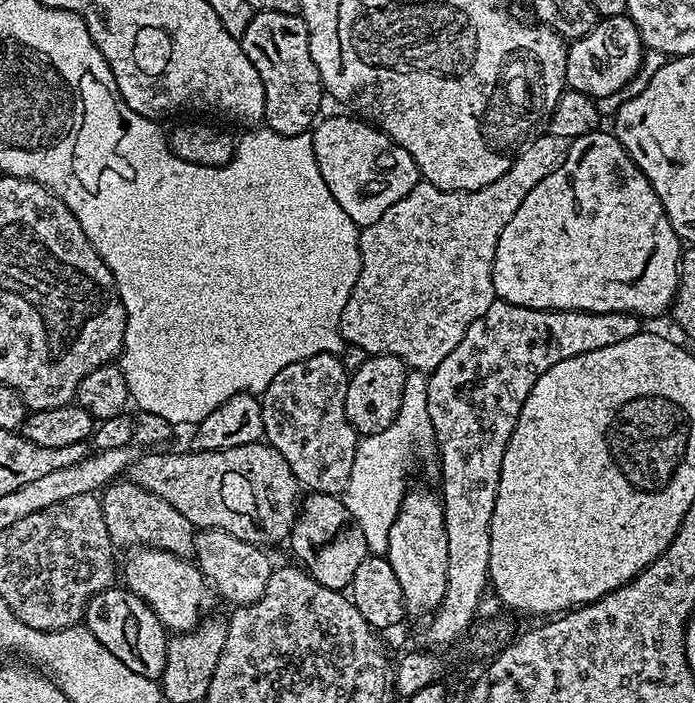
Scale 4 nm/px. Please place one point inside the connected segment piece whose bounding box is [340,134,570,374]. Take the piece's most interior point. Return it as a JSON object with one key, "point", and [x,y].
{"point":[426,266]}

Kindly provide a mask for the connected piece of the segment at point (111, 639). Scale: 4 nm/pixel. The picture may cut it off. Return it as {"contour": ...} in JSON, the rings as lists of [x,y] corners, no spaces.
{"contour":[[[123,586],[107,588],[90,598],[90,602],[84,607],[82,624],[90,630],[90,634],[94,634],[94,638],[98,638],[98,642],[102,642],[102,646],[106,646],[106,650],[110,650],[110,654],[114,654],[114,658],[118,658],[118,662],[130,666],[134,674],[142,674],[142,678],[159,681],[166,666],[166,650],[170,636],[158,614],[154,614],[154,610],[145,600]]]}

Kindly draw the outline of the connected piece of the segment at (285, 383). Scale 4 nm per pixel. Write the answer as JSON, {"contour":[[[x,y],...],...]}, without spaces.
{"contour":[[[319,352],[310,358],[302,358],[302,362],[294,362],[278,370],[278,374],[274,374],[274,382],[270,382],[270,386],[266,386],[259,397],[264,423],[263,439],[274,450],[278,450],[278,454],[282,454],[286,462],[290,462],[290,470],[294,470],[301,485],[316,494],[325,492],[331,496],[340,496],[350,482],[350,470],[354,470],[358,434],[346,418],[349,375],[337,353]]]}

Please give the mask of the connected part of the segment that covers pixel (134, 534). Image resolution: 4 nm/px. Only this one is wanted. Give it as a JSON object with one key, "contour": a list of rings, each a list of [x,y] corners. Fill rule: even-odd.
{"contour":[[[120,478],[103,489],[100,505],[102,518],[106,518],[106,530],[117,545],[161,548],[164,552],[185,558],[193,555],[197,529],[186,522],[186,518],[182,518],[182,514],[178,514],[170,502],[158,498],[158,494],[150,494],[150,490],[142,490],[142,486],[131,484],[127,478]]]}

